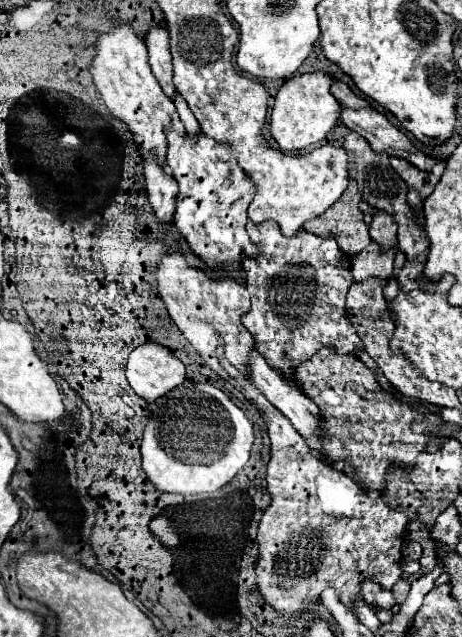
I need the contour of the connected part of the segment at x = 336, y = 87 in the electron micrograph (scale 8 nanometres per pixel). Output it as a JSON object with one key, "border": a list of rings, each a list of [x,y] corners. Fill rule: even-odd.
{"border":[[[335,81],[331,83],[331,95],[343,105],[343,107],[351,107],[351,109],[359,109],[359,107],[369,107],[369,103],[361,97],[357,97],[345,83]]]}

